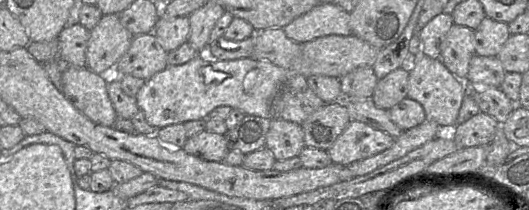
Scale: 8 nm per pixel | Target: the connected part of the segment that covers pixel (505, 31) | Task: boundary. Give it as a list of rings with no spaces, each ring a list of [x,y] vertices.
[[[486,16],[475,32],[475,53],[480,56],[498,56],[511,35],[509,25]]]

